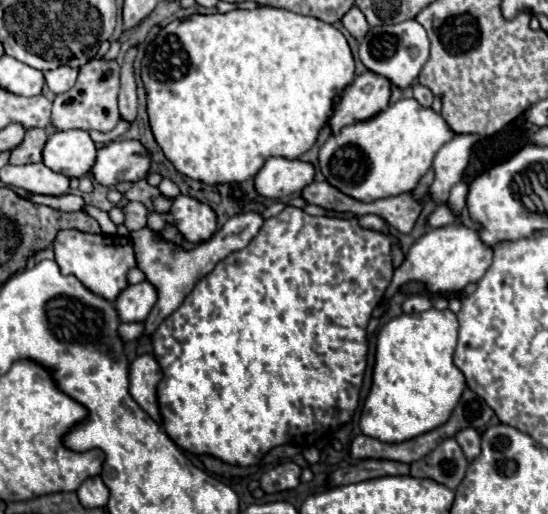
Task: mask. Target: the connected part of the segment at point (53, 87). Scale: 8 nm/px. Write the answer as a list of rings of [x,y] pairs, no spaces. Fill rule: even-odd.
[[[58,67],[58,69],[52,69],[52,71],[44,73],[46,85],[56,95],[64,93],[64,91],[70,91],[76,83],[76,77],[78,77],[78,69],[72,69],[72,67]]]

